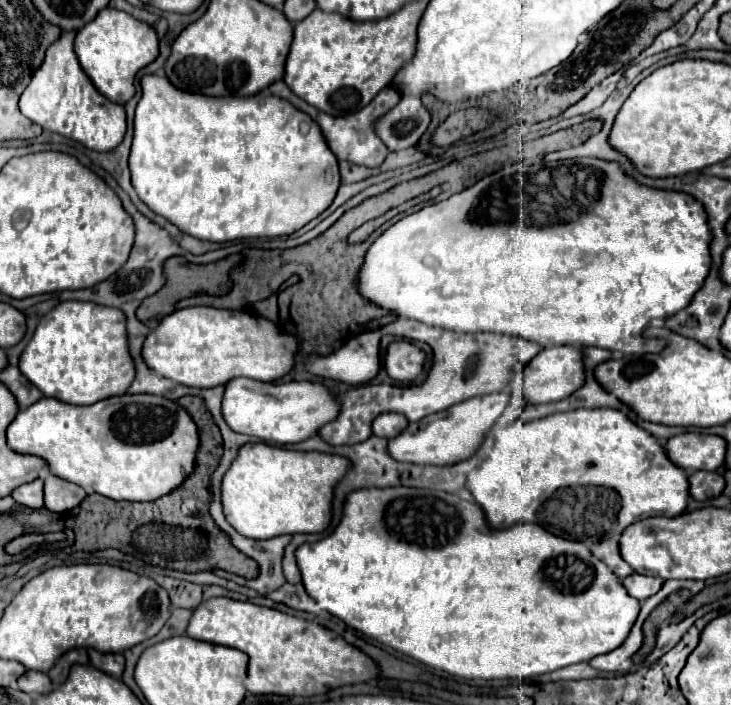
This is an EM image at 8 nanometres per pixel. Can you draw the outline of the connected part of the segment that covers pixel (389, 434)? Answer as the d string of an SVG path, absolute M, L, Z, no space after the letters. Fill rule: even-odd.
M387 412L377 416L377 420L373 420L373 434L381 436L381 438L393 438L397 434L401 434L407 428L407 418L403 414L395 414L395 412Z

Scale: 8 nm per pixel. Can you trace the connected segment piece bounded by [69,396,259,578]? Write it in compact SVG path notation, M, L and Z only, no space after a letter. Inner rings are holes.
M183 396L177 400L177 404L187 408L187 412L193 416L193 422L197 424L197 432L201 440L193 474L187 476L179 488L175 488L173 492L153 502L113 502L109 498L103 498L101 494L89 494L77 508L69 512L69 518L73 522L71 530L75 532L75 548L85 552L117 548L125 554L133 554L143 562L161 566L161 568L173 568L183 572L223 568L227 572L233 572L245 578L255 578L259 572L257 562L241 554L235 546L231 546L229 538L215 526L215 522L207 514L209 474L217 468L223 452L219 428L215 426L209 410L205 414L205 406L201 398ZM187 496L195 496L199 504L195 516L187 516L181 510L181 504L187 500Z

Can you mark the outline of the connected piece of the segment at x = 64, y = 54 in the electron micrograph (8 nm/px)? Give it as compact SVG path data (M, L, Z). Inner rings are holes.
M63 32L61 38L53 46L49 46L41 68L35 72L31 84L21 94L19 110L43 130L71 138L89 150L109 152L117 148L117 144L121 144L125 136L125 110L123 106L117 106L101 96L85 76L73 52L73 40L75 32Z

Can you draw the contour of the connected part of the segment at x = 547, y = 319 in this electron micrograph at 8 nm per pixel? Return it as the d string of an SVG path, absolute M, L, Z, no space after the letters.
M575 158L575 160L561 160L553 164L533 164L523 166L515 162L505 166L485 178L481 178L475 186L453 194L451 198L437 202L433 206L425 206L415 214L409 214L387 228L365 252L363 264L357 272L355 290L371 304L385 308L389 314L397 318L417 320L435 328L445 328L453 332L477 334L477 332L495 332L495 334L509 334L529 342L545 346L595 346L605 350L617 350L623 354L643 354L645 338L641 336L645 324L653 318L669 318L675 312L683 310L693 294L701 288L711 256L709 256L709 242L711 232L707 224L707 214L703 206L683 192L667 192L655 190L637 184L635 180L627 178L615 162L605 162L599 158Z

